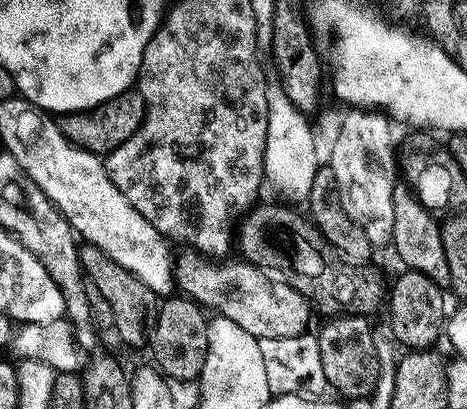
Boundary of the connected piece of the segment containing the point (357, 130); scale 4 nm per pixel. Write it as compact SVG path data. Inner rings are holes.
M352 108L343 117L339 125L339 134L331 145L331 158L329 164L333 175L337 175L337 187L341 195L341 207L365 235L369 235L369 243L373 247L387 245L393 235L393 191L397 184L397 141L395 133L391 130L392 118L382 111L373 109Z

